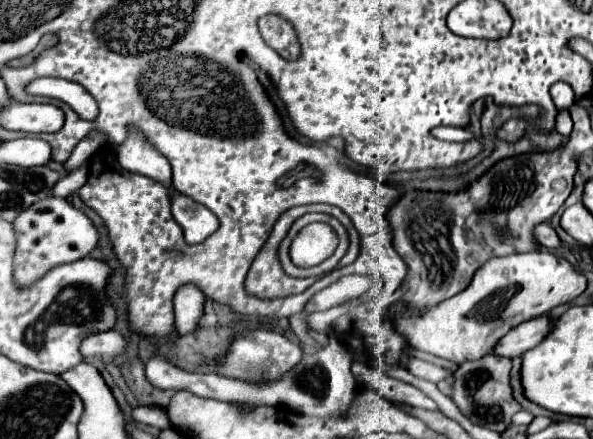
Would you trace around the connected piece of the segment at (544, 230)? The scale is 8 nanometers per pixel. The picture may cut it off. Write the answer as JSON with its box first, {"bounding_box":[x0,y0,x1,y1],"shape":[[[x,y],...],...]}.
{"bounding_box":[533,223,559,249],"shape":[[[547,223],[537,225],[537,227],[533,229],[533,237],[537,239],[537,245],[539,245],[539,247],[545,247],[545,249],[555,249],[555,247],[559,245],[557,233],[555,233],[553,227],[547,225]]]}

